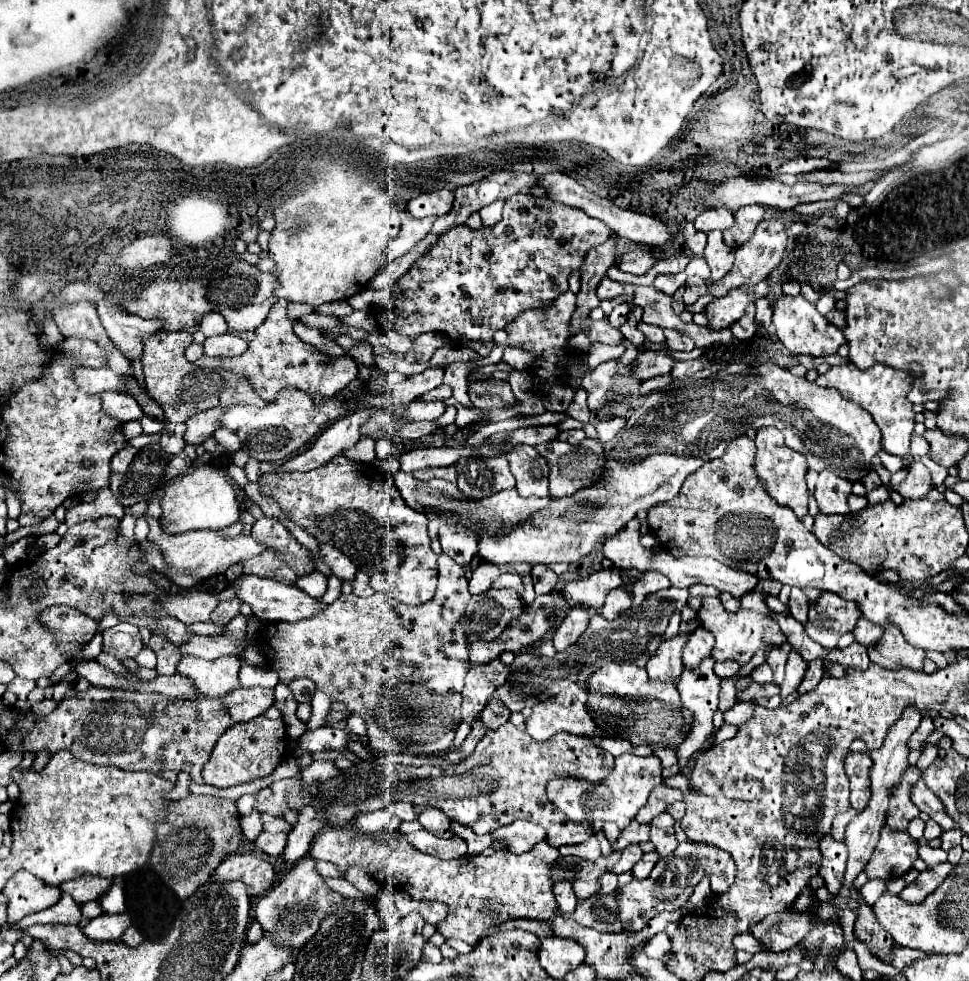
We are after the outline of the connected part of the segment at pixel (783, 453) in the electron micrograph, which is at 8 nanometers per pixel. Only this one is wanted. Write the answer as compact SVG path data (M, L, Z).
M760 427L756 431L756 457L754 457L754 473L758 479L762 479L766 491L772 499L776 499L780 505L790 507L798 519L804 519L808 515L808 489L806 489L806 457L784 443L782 431L776 427Z

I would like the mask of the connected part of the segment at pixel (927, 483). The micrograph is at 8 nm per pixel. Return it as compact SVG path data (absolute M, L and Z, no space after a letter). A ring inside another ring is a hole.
M914 461L910 465L908 477L900 485L888 485L888 487L898 491L904 499L924 499L928 491L934 489L934 483L926 465L922 461Z

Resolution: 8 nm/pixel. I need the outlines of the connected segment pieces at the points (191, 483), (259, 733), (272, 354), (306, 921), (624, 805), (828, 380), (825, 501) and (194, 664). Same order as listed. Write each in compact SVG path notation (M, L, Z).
M200 465L174 479L162 497L162 525L168 531L184 533L196 529L222 529L240 521L240 505L236 501L234 487L224 469L215 466Z
M256 717L248 723L238 723L230 727L216 743L208 763L202 769L202 779L212 787L232 787L240 783L248 783L260 777L268 777L280 763L290 757L290 737L286 731L286 723L282 719L272 721L268 717Z
M278 299L276 305L270 309L266 321L256 329L256 339L248 343L246 353L238 355L238 357L222 357L222 359L210 359L210 357L202 357L200 361L204 361L208 367L220 367L220 369L230 369L234 373L244 375L254 391L264 399L264 401L274 401L278 399L280 391L286 387L296 387L306 391L308 395L312 395L312 399L316 403L330 399L332 395L342 393L350 381L358 375L358 367L350 357L338 357L330 363L324 363L324 355L316 351L316 347L302 343L296 335L294 335L294 321L288 317L286 313L288 301L286 299Z
M304 857L286 873L286 877L276 887L258 899L254 919L262 925L264 933L272 935L274 945L300 949L314 937L320 923L330 917L340 907L340 903L344 903L344 899L344 895L332 891L326 885L324 877L316 871L316 861L312 857Z
M622 755L616 759L616 765L608 779L602 783L586 783L586 779L572 777L556 777L546 785L546 795L550 803L554 803L562 813L566 813L574 821L612 821L620 829L628 827L636 817L638 809L646 805L648 795L654 787L662 783L662 765L656 755L638 757L638 755Z
M876 363L866 371L860 371L854 365L840 365L840 367L832 367L826 375L822 375L822 385L838 389L842 395L846 395L846 399L858 403L874 417L874 423L882 433L882 441L880 441L882 449L898 457L906 457L910 453L910 439L916 423L912 403L906 399L906 393L910 391L910 383L912 379L908 373L880 363Z
M822 471L818 487L816 487L816 501L820 513L824 515L846 515L850 513L848 497L852 495L852 481L838 477L832 471Z
M230 655L218 657L214 661L198 659L198 657L182 657L178 663L178 673L188 677L194 687L208 697L226 695L240 687L238 681L238 659L230 659Z

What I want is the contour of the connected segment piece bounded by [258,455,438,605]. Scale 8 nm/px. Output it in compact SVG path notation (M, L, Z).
M338 455L316 471L264 473L258 485L296 525L314 533L320 543L340 549L370 577L374 591L384 591L406 605L432 599L438 571L426 533L428 517L404 503L390 473Z

